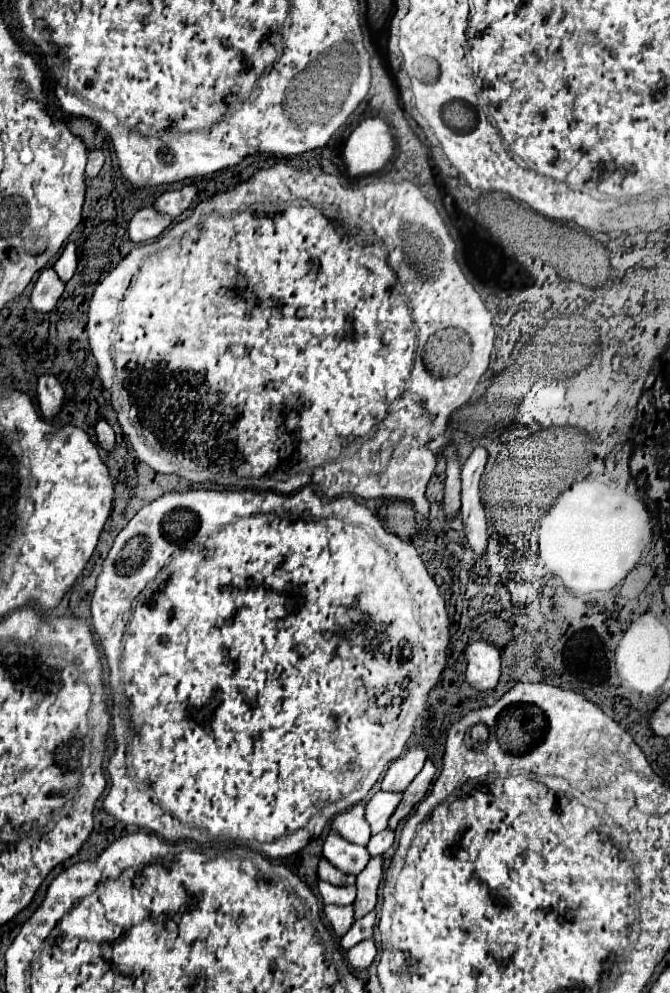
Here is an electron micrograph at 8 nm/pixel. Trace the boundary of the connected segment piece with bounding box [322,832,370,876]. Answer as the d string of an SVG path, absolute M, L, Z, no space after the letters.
M334 832L328 834L324 848L322 848L322 856L332 866L336 866L340 872L354 874L354 876L360 874L370 860L370 856L366 854L366 848L354 846L354 844L346 842L344 838L338 838L338 834L334 834Z

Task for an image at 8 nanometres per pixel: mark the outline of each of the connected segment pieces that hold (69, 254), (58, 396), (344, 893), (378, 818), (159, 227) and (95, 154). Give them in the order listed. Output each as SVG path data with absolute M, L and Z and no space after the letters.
M68 242L62 250L62 254L58 256L58 260L54 262L54 270L58 272L62 282L68 282L72 278L72 274L76 272L76 266L78 266L76 246L74 246L74 242Z
M42 374L36 384L36 394L38 394L38 404L44 414L44 418L54 418L64 400L64 390L54 374Z
M318 882L318 890L324 904L348 906L356 898L356 886L330 886L328 882Z
M378 792L366 802L364 818L370 824L372 834L378 834L388 826L388 818L396 810L400 798L402 794L396 794L396 792Z
M152 206L148 208L140 208L132 220L130 220L130 240L132 242L148 242L158 238L168 226L172 224L172 218L160 216L158 212L152 210Z
M90 150L90 154L88 154L88 166L86 166L86 176L88 178L96 178L98 172L100 172L100 168L102 168L102 164L104 164L102 150Z

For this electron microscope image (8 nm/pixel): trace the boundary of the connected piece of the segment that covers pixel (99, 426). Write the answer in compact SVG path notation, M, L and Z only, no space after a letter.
M102 416L96 420L96 436L98 436L98 442L104 450L110 450L114 446L114 430L106 422L106 418L102 418Z

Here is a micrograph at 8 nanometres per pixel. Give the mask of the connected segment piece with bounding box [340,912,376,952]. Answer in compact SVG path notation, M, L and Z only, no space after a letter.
M370 912L370 914L366 914L364 918L360 918L360 920L356 920L356 922L352 924L352 928L348 930L348 934L342 936L342 940L340 940L340 948L342 948L344 952L350 950L352 946L360 944L360 942L366 940L366 938L372 938L374 916L376 916L376 912Z

